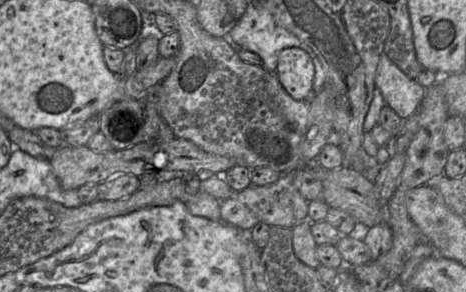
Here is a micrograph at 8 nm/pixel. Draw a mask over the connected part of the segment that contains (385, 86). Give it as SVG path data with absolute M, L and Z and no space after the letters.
M385 52L377 66L375 85L386 104L404 120L418 111L426 90L400 70Z

